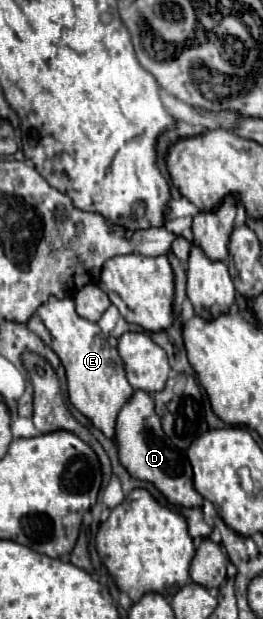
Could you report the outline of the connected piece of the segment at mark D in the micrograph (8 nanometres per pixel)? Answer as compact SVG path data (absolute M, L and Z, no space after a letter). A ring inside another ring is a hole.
M134 391L132 399L122 407L116 421L116 447L122 465L134 479L150 481L168 503L178 507L202 507L204 499L194 491L192 467L184 451L180 451L162 431L160 419L154 411L154 399L148 393Z

